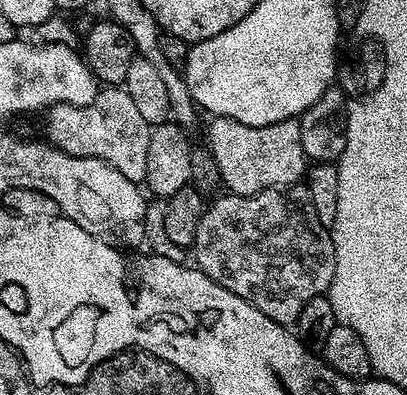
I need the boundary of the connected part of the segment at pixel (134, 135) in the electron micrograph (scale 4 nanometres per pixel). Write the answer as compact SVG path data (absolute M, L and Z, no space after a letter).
M104 88L92 102L61 102L47 107L44 130L47 141L56 149L79 158L97 158L110 164L113 172L140 184L146 176L146 148L150 144L150 127L134 108L134 102L122 88Z

